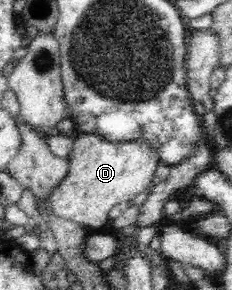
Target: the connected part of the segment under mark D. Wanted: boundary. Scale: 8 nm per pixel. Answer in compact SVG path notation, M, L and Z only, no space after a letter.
M75 131L72 134L73 147L68 155L68 175L65 181L46 199L47 209L54 211L59 217L70 219L89 227L92 231L100 231L107 225L109 213L113 207L123 201L132 200L144 189L151 186L156 167L160 165L160 148L150 140L108 140L98 132Z

